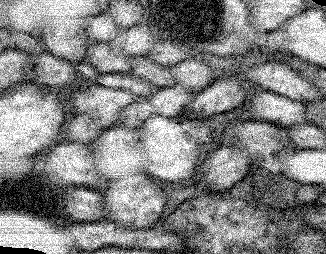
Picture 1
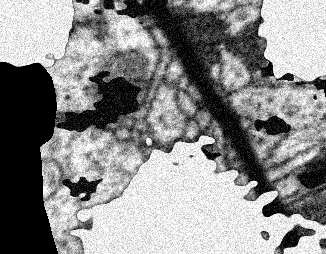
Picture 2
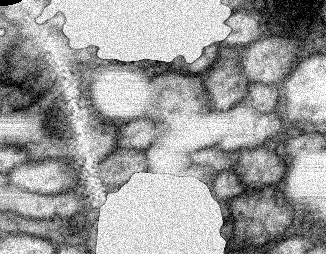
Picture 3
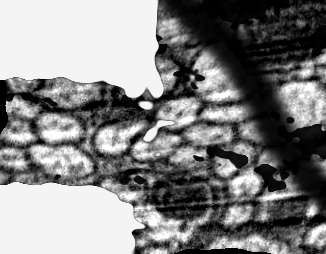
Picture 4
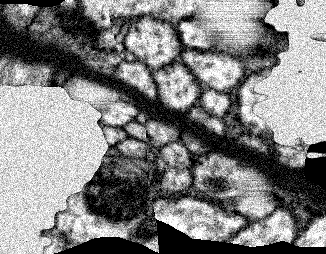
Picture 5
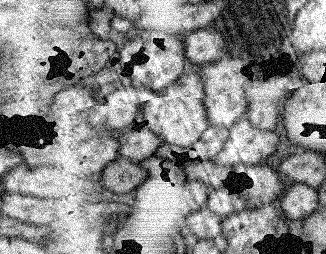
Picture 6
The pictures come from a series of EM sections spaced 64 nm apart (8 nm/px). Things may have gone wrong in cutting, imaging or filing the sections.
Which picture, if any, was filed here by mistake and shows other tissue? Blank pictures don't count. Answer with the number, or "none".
2

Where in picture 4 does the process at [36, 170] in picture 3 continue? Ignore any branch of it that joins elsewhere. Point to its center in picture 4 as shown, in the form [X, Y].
[52, 128]

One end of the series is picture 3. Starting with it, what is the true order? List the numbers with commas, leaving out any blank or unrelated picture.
3, 6, 1, 5, 4

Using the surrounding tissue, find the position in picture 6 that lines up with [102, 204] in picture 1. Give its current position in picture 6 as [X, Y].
[179, 51]

